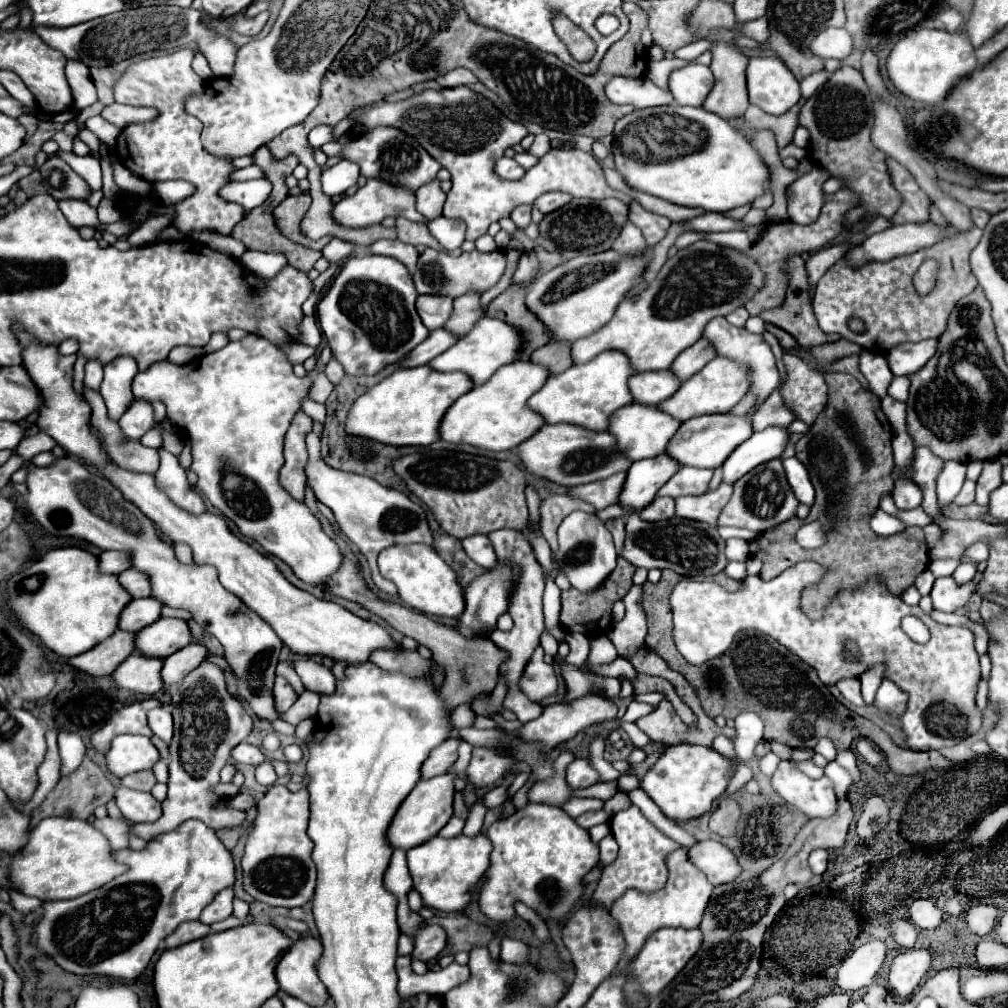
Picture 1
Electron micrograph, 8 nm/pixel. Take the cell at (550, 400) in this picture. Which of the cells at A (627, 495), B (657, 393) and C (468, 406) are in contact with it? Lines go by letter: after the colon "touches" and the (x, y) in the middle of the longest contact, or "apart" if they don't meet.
A: apart
B: touches (628, 387)
C: touches (532, 395)

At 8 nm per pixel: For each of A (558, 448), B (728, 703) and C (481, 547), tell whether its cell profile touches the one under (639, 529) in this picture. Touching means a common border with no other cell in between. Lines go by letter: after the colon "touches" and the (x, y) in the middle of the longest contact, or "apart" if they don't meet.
A: apart
B: touches (673, 571)
C: apart

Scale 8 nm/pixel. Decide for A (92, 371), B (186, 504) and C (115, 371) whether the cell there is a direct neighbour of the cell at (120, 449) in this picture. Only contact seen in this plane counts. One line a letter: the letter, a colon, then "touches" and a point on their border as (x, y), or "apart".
A: touches (91, 389)
B: touches (159, 461)
C: touches (106, 407)

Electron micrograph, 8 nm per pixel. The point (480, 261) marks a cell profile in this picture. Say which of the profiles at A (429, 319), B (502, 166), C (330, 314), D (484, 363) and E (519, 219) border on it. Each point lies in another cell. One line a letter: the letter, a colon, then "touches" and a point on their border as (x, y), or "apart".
A: touches (437, 295)
B: apart
C: touches (415, 285)
D: apart
E: apart

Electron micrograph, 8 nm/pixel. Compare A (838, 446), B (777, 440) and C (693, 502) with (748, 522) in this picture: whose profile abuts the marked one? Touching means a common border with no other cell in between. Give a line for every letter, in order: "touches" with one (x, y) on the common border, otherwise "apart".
A: touches (775, 526)
B: touches (755, 467)
C: touches (725, 505)

